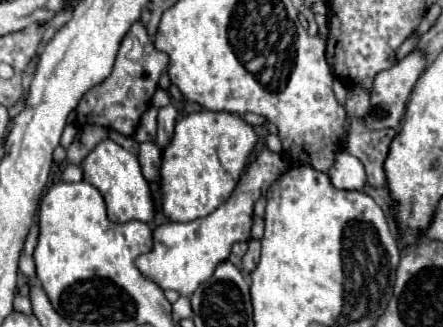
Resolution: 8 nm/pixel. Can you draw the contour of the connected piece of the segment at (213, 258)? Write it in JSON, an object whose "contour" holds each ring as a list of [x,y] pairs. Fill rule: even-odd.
{"contour":[[[263,148],[255,160],[245,168],[237,188],[231,198],[221,204],[213,214],[205,218],[197,218],[193,222],[167,222],[155,228],[155,242],[149,254],[137,258],[137,268],[151,280],[155,280],[163,290],[175,290],[181,296],[191,296],[201,282],[211,278],[215,266],[227,260],[233,242],[249,240],[249,232],[253,226],[253,208],[259,196],[267,192],[267,188],[289,170],[289,160],[283,154],[271,152]]]}

